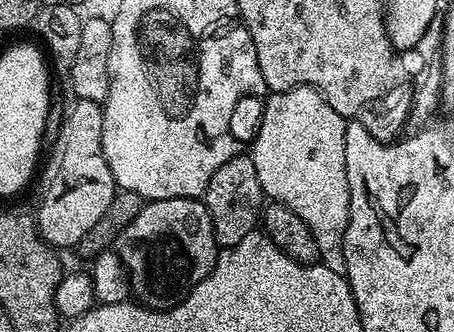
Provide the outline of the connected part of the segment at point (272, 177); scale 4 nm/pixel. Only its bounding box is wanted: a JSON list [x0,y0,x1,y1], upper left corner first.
[250,88,350,274]

